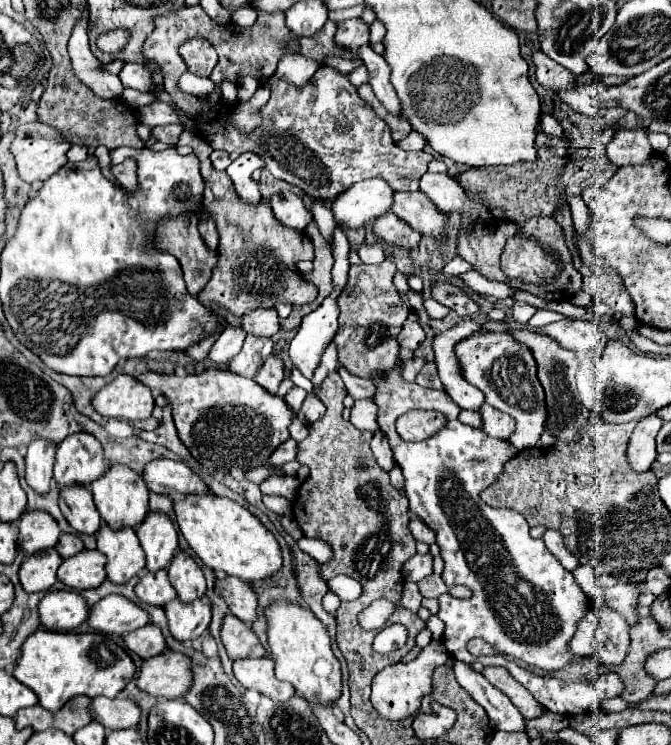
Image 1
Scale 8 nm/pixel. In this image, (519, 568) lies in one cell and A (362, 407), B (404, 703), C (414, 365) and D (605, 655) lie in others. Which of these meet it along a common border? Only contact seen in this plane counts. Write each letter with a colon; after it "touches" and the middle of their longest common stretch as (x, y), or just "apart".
A: touches (376, 413)
B: touches (442, 636)
C: touches (404, 376)
D: touches (574, 633)

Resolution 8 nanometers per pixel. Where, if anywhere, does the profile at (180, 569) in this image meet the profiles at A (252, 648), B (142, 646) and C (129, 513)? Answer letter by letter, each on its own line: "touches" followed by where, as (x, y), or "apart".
A: apart
B: apart
C: apart

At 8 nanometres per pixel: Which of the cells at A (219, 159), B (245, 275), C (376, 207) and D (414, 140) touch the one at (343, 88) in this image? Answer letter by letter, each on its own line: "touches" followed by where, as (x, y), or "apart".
A: touches (221, 149)
B: touches (208, 143)
C: touches (366, 179)
D: touches (408, 150)

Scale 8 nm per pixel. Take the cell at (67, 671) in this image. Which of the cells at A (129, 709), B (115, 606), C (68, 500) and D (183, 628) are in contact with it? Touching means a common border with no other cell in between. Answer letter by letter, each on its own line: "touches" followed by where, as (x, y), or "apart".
A: touches (106, 696)
B: touches (100, 632)
C: apart
D: apart

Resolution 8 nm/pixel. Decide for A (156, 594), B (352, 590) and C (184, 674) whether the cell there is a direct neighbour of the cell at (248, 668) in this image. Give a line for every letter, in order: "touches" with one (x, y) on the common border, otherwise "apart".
A: apart
B: apart
C: apart

